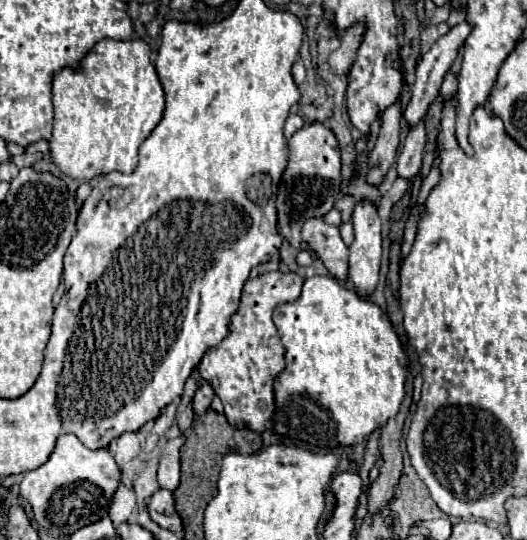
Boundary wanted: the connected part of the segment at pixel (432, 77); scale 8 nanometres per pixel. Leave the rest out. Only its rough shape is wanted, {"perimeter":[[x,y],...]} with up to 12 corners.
{"perimeter":[[452,27],[422,55],[404,119],[414,127],[472,27]]}

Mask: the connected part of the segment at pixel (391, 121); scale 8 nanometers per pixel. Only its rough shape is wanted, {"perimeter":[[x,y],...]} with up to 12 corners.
{"perimeter":[[400,103],[382,115],[368,183],[382,183],[400,143]]}

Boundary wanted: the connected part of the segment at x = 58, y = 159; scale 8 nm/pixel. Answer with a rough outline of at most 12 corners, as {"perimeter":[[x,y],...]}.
{"perimeter":[[102,39],[52,83],[50,157],[132,173],[164,115],[152,49]]}

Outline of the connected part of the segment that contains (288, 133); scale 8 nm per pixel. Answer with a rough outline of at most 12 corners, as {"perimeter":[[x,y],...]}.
{"perimeter":[[292,113],[286,119],[284,137],[290,139],[304,127],[304,117]]}

